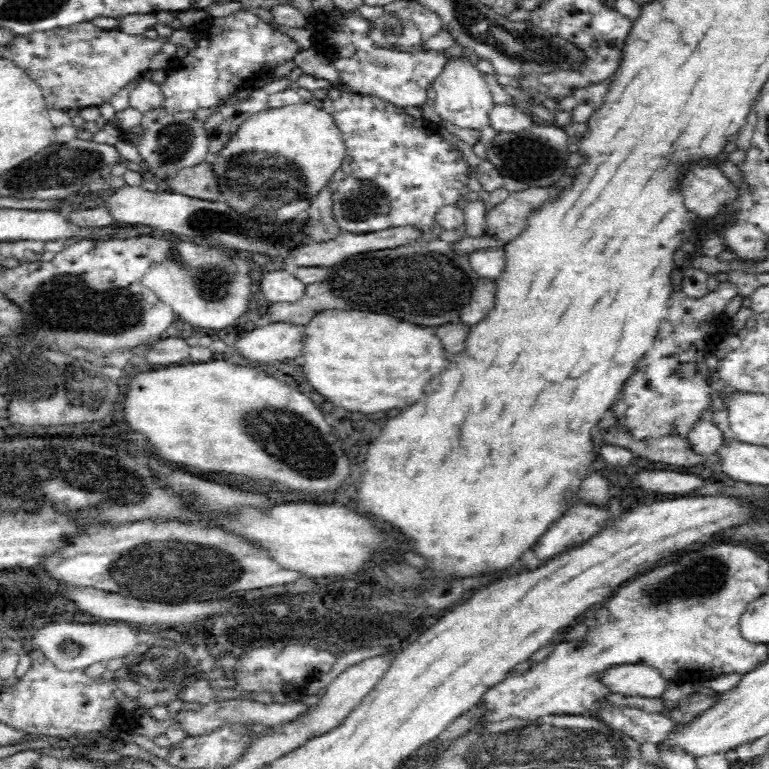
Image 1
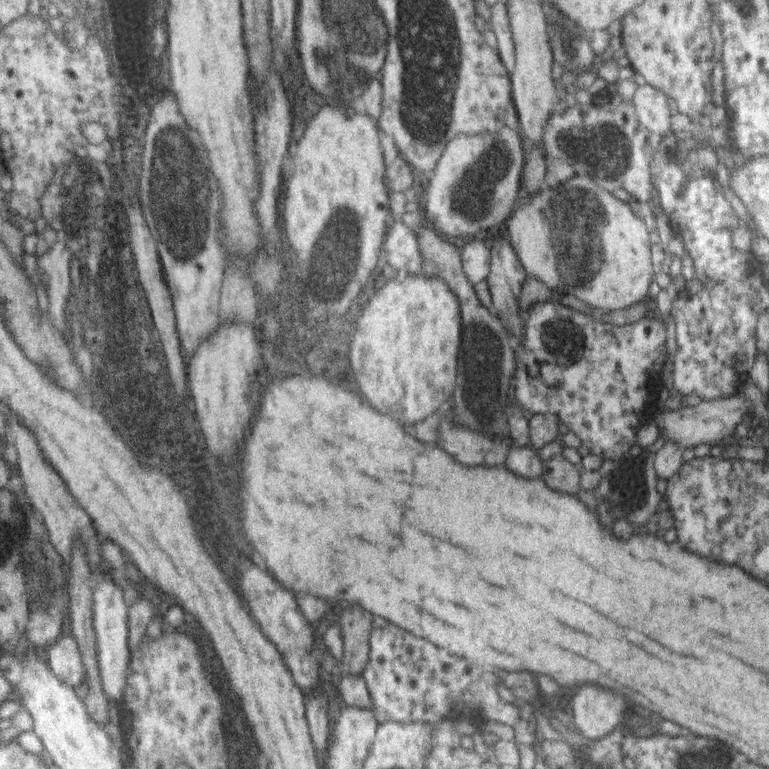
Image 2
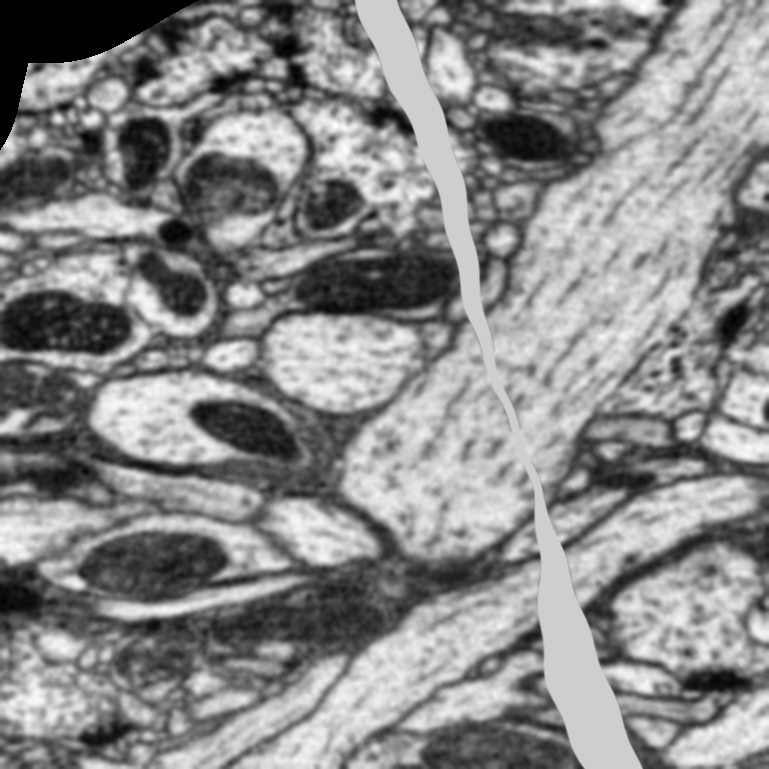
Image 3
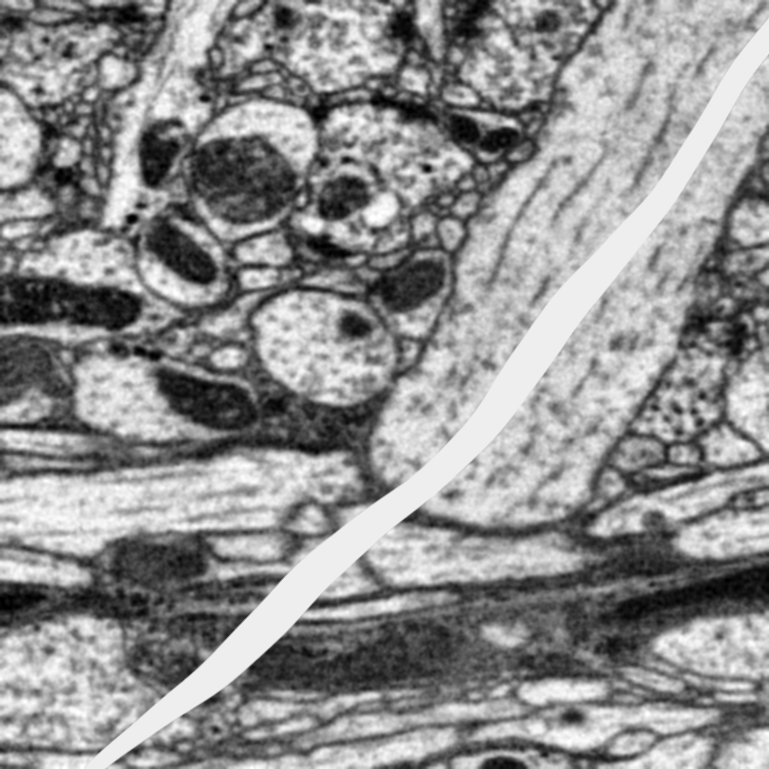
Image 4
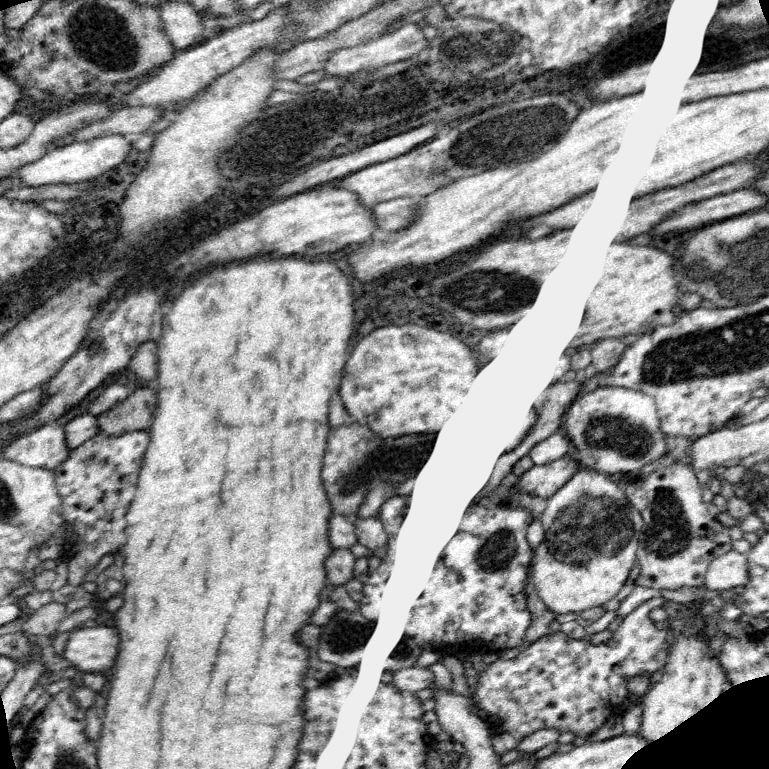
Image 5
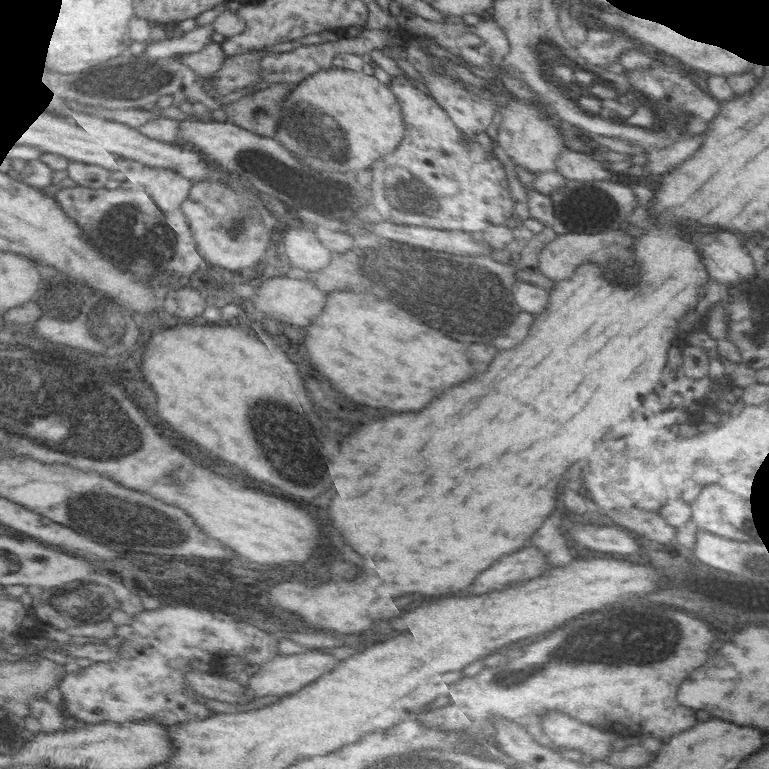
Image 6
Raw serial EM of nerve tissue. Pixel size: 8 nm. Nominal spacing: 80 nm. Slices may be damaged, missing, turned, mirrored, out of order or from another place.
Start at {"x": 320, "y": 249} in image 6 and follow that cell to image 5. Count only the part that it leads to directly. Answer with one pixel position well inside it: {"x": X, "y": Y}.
{"x": 554, "y": 447}

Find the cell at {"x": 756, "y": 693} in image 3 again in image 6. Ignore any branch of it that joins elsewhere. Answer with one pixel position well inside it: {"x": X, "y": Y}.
{"x": 717, "y": 746}

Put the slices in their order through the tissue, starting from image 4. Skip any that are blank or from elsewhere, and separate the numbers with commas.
4, 5, 2, 3, 1, 6

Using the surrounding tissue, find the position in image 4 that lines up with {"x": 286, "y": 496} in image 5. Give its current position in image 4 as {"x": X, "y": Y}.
{"x": 495, "y": 290}

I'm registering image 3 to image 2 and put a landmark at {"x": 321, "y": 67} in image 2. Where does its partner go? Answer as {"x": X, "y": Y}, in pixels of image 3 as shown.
{"x": 35, "y": 423}

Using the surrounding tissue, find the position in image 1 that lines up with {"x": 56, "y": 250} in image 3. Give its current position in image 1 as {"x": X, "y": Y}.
{"x": 70, "y": 235}

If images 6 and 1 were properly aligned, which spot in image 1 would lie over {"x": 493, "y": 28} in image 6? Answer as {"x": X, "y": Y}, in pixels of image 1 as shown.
{"x": 414, "y": 6}

